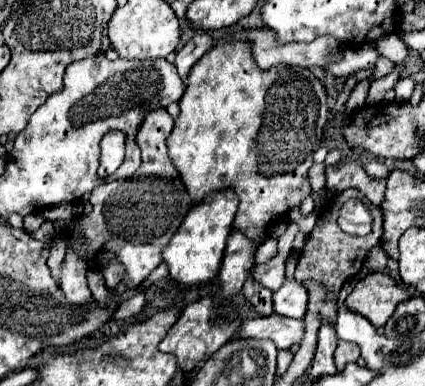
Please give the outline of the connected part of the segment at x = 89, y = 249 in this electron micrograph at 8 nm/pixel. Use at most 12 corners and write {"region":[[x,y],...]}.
{"region":[[151,110],[131,180],[97,186],[69,246],[121,262],[137,288],[161,264],[191,198],[167,156],[173,118]]}

